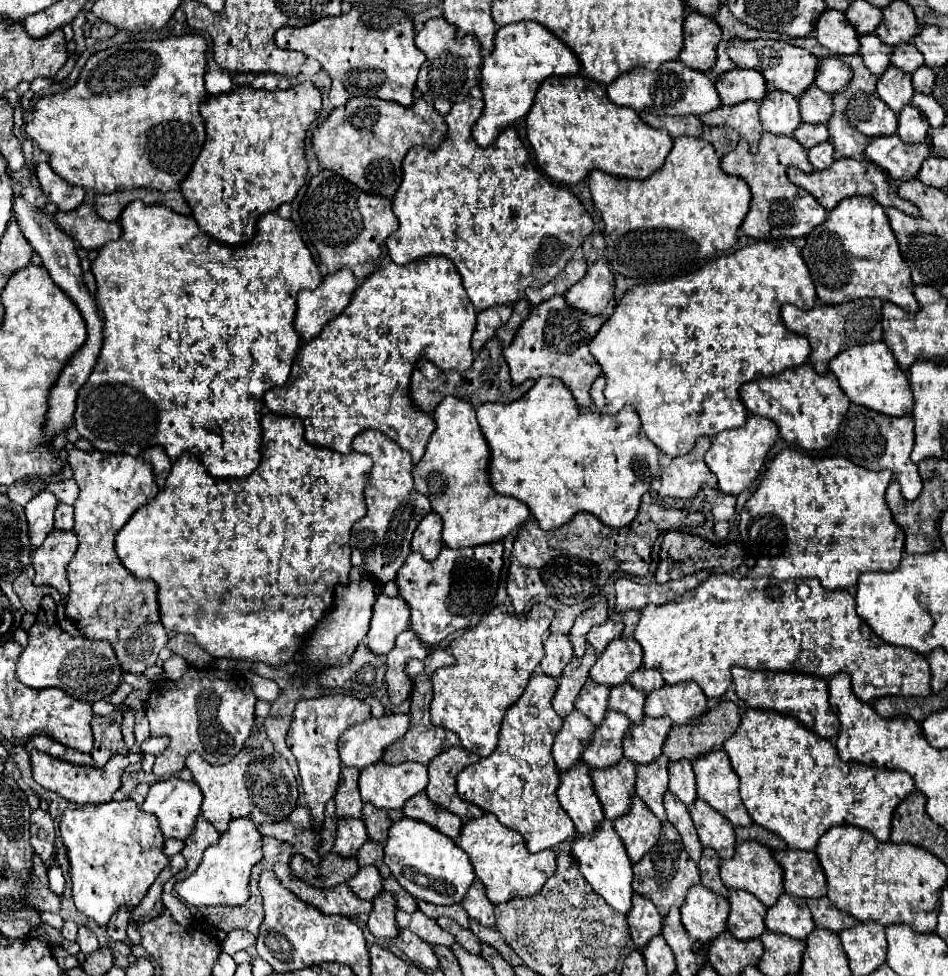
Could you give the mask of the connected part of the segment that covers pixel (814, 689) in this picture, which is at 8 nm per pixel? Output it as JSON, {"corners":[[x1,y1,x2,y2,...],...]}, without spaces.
{"corners":[[732,668,732,678,738,698,744,700,748,708,774,710,784,716,792,716,800,720,806,728,828,740,830,738,834,740,838,736,838,716,830,708,828,682,824,678,796,674,796,672,760,672,744,668]]}

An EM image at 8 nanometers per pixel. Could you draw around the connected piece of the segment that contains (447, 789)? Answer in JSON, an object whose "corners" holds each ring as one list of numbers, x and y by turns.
{"corners":[[452,746,452,748,440,752,438,756,434,756,428,762,430,780,426,786,426,794,432,798,432,802,458,814,462,820,484,816,484,812,478,806,462,800,456,792,458,772,478,760,480,760,480,756,476,756,474,752,468,752,462,746]]}

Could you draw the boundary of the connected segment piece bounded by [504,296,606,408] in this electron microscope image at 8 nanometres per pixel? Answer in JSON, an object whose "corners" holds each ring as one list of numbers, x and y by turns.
{"corners":[[552,296,550,300,544,300,544,304,538,304,532,308,528,320,520,326,514,342,504,348,504,358,510,366,510,376,514,384,522,384,524,380,536,380,542,376,554,376,562,380,576,402,582,408,588,408,592,404,590,398,590,386,600,376,600,364,590,354,590,340,592,334,596,334,602,324,604,316,588,316,586,312,580,312,572,308,564,296]]}

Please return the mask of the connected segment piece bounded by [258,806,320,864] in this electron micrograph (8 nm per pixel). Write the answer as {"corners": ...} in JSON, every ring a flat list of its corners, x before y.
{"corners":[[297,806,290,814,290,818,276,822,276,824,262,824,258,826,258,830,264,836,272,836,276,840,284,840,288,844,294,846,294,850,302,856,306,856,310,862,318,864,320,856,318,856,318,844,320,844,320,836,318,832,312,828,312,818,310,818,310,810,306,806]]}

